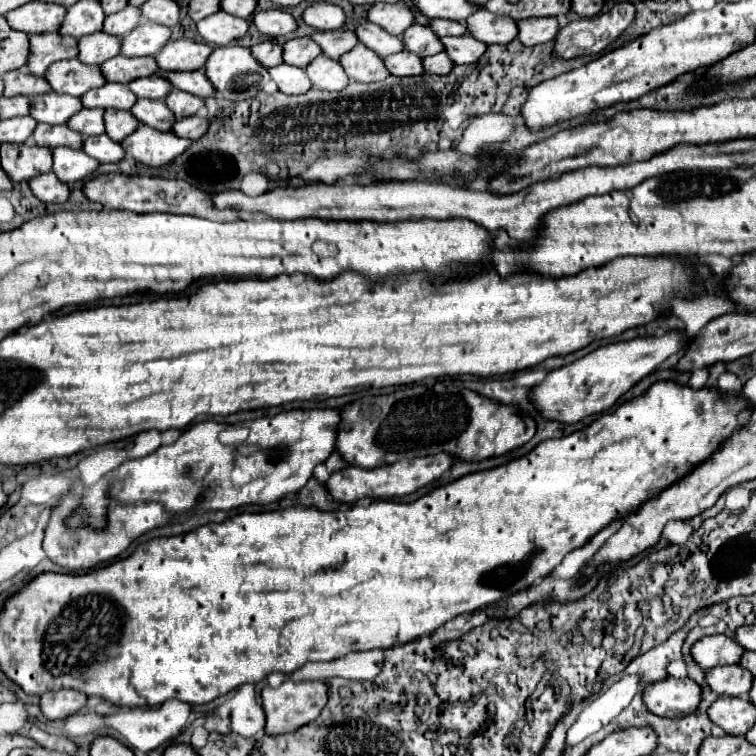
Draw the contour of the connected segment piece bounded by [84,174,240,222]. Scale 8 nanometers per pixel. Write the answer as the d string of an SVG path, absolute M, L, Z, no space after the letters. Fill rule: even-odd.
M102 174L84 182L84 196L90 202L98 202L104 208L130 210L138 214L146 212L170 212L170 214L190 214L216 222L234 222L240 220L236 210L218 210L210 200L210 192L190 186L186 180L166 180L166 178L148 178L148 176L126 176L126 174Z

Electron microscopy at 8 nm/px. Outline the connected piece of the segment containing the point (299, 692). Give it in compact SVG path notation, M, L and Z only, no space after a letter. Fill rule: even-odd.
M284 680L278 688L262 688L262 706L266 712L266 732L268 734L286 734L294 732L300 726L312 722L328 702L328 686L324 682L292 682Z

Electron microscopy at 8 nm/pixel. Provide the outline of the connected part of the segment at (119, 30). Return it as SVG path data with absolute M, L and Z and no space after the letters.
M126 6L124 10L116 12L116 14L110 14L106 16L104 20L104 32L110 32L112 36L126 36L132 28L136 28L140 20L140 8L136 6Z

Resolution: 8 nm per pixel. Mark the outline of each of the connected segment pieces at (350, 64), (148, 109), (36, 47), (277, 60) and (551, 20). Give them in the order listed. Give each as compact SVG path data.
M356 44L356 48L340 56L338 62L354 82L380 82L390 74L382 58L370 48L364 48L364 44Z
M148 98L136 100L130 112L140 124L148 124L150 128L156 128L160 132L168 132L176 120L172 110L162 100L148 100Z
M32 34L30 36L30 54L28 54L28 70L34 76L44 76L48 66L56 60L76 58L78 40L72 36L52 34Z
M264 40L260 44L254 44L250 50L252 50L252 56L256 56L256 60L266 68L282 64L282 46L276 42Z
M539 17L518 20L518 40L524 46L536 46L550 42L558 32L558 20L554 17Z

